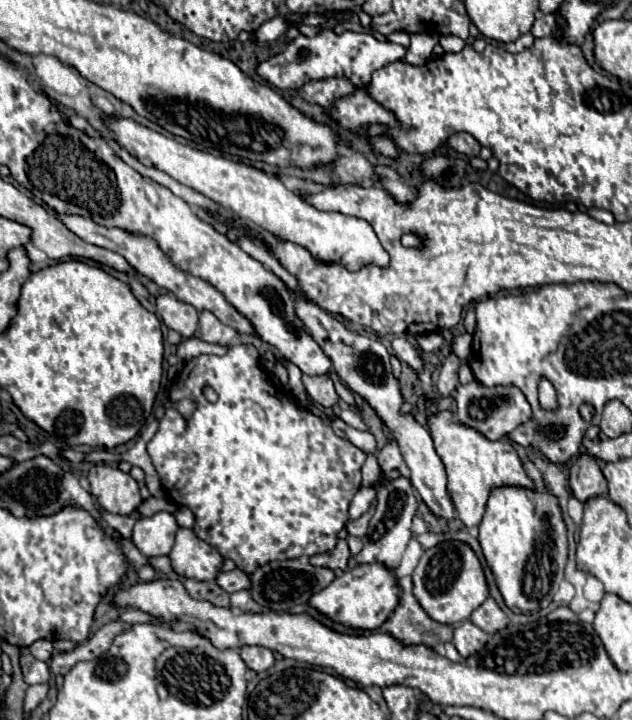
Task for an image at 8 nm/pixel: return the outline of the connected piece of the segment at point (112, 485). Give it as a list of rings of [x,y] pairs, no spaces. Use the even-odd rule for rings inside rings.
[[[98,463],[90,469],[88,479],[90,493],[98,505],[112,515],[130,515],[142,503],[138,483],[118,467]]]

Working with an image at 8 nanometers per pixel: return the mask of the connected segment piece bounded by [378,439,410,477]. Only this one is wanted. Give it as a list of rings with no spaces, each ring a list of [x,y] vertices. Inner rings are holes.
[[[390,439],[382,451],[378,451],[378,463],[382,467],[382,471],[392,471],[393,469],[398,469],[403,471],[406,477],[410,476],[410,470],[407,465],[405,466],[405,461],[400,453],[400,447],[396,443],[396,439]]]

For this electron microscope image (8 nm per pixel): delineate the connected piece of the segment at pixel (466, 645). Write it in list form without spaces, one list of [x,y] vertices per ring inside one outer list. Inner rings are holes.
[[[464,621],[458,627],[454,627],[452,643],[462,657],[470,657],[472,653],[480,651],[486,645],[488,637],[490,635],[486,631],[482,631],[478,625],[474,625],[472,621]]]

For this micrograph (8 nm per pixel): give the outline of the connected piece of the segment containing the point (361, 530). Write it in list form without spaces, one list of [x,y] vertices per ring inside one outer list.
[[[376,501],[372,503],[372,507],[370,507],[370,511],[368,511],[366,515],[362,515],[362,517],[356,519],[356,521],[350,521],[350,523],[346,525],[346,531],[348,531],[350,535],[354,535],[354,537],[364,537],[364,533],[366,533],[366,529],[368,529],[370,515],[374,513],[374,507],[376,507]]]

